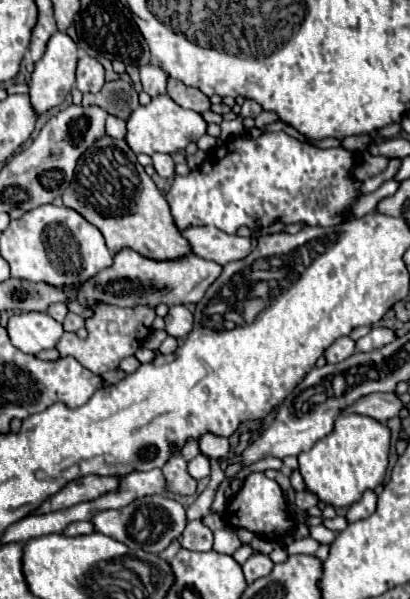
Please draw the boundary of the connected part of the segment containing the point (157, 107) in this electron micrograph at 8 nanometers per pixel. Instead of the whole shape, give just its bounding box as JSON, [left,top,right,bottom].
[125,94,207,156]

